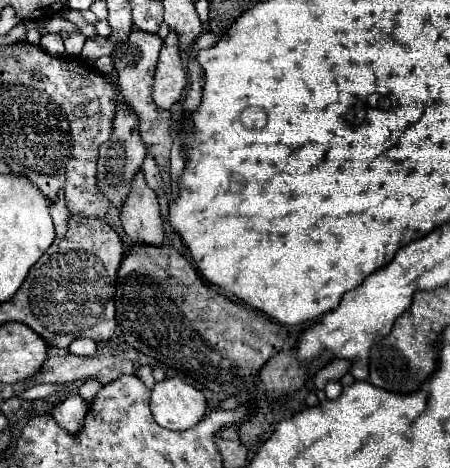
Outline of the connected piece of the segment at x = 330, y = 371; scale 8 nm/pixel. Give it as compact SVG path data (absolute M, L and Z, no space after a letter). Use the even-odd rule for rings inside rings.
M347 360L329 362L329 364L325 364L325 366L313 376L313 382L315 382L315 386L321 390L321 388L325 388L325 384L327 384L329 380L339 380L347 370L349 370L349 362L347 362Z

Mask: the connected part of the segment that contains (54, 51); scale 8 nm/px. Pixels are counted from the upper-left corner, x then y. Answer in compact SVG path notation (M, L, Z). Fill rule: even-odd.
M45 34L41 36L41 48L51 54L51 56L63 56L65 48L63 48L63 38L59 34Z

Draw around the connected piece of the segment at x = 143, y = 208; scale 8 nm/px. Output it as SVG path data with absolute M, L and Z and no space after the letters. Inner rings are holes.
M143 172L135 176L131 194L125 200L125 206L119 218L131 244L137 244L137 242L145 242L153 246L163 244L165 230L159 214L159 202L155 192L145 184Z

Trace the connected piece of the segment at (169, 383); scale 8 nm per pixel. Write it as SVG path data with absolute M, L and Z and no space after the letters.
M181 378L155 382L151 392L151 412L159 426L167 430L189 430L205 414L207 402L203 392Z

